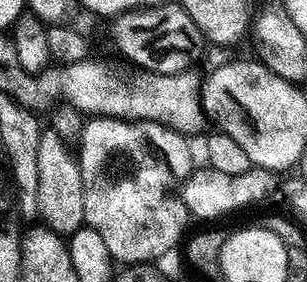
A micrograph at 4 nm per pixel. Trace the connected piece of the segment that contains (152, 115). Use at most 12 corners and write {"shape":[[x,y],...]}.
{"shape":[[87,58],[61,69],[65,103],[91,117],[207,123],[197,71],[125,84]]}

